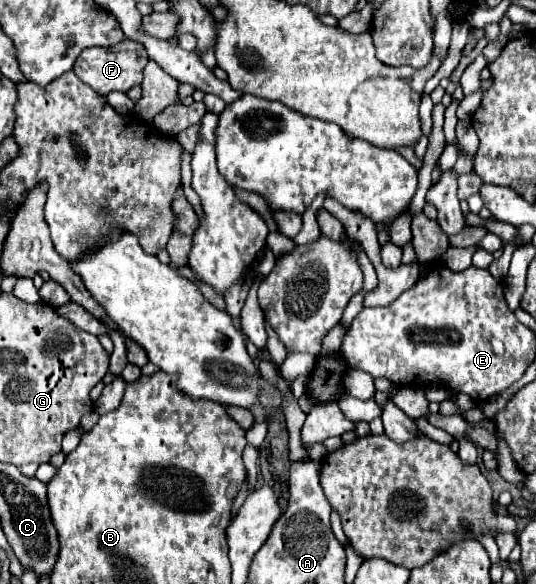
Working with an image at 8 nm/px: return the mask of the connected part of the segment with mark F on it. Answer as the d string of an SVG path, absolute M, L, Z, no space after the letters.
M124 39L118 45L108 47L108 49L102 49L102 47L84 49L82 55L74 63L74 73L78 75L78 79L82 79L86 85L90 85L100 95L108 95L112 91L126 93L134 85L142 83L142 71L146 67L146 63L148 63L146 49L140 43Z

